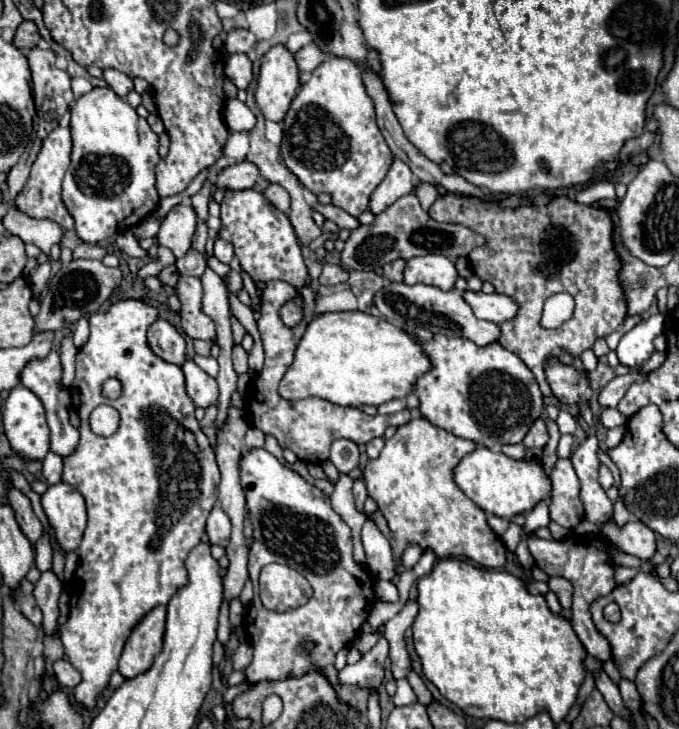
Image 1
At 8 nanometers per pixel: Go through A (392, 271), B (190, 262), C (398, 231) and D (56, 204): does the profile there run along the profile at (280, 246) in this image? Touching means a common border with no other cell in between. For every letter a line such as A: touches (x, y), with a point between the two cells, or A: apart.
A: apart
B: apart
C: apart
D: apart

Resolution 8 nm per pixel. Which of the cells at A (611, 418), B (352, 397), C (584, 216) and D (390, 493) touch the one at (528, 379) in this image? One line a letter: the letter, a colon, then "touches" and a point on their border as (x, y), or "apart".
A: apart
B: touches (426, 359)
C: touches (525, 364)
D: touches (449, 432)

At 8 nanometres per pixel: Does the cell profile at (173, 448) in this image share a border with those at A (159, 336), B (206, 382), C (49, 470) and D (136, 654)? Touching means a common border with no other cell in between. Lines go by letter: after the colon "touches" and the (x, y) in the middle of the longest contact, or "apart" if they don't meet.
A: touches (153, 351)
B: touches (185, 387)
C: touches (62, 469)
D: touches (132, 630)

